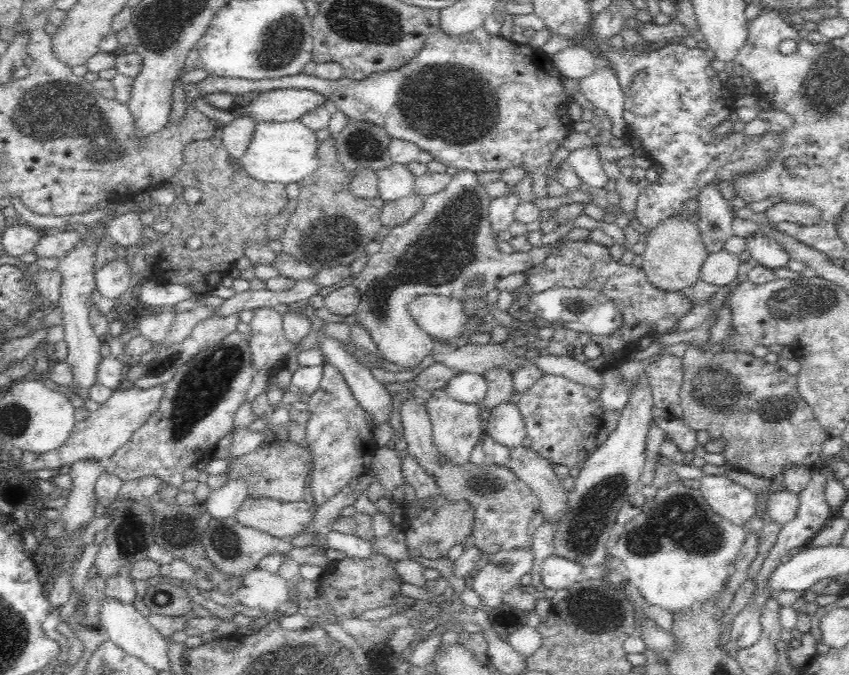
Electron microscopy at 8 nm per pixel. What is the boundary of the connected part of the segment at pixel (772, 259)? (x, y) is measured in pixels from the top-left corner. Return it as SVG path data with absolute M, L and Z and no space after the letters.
M762 234L750 235L745 239L746 250L755 264L772 270L788 267L790 255L776 241Z

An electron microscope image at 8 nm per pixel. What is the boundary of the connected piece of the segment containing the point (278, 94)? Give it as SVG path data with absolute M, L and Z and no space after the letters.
M290 88L265 91L242 99L243 105L234 109L240 116L260 122L296 122L316 108L326 108L330 115L337 112L336 105L312 90Z

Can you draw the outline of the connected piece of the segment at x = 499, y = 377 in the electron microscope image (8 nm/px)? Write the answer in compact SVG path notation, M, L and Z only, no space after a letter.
M493 367L482 372L482 377L487 384L484 400L480 403L484 412L496 408L498 404L510 400L513 393L513 376L510 370L504 367Z

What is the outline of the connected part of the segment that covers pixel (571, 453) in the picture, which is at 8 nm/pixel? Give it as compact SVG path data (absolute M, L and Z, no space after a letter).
M542 375L517 402L524 417L531 449L551 462L564 466L583 466L596 450L596 434L602 427L600 393L586 385L558 375Z

